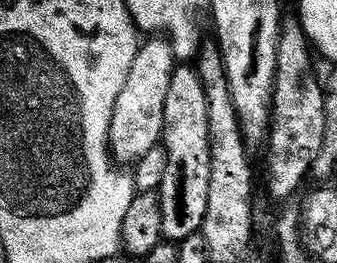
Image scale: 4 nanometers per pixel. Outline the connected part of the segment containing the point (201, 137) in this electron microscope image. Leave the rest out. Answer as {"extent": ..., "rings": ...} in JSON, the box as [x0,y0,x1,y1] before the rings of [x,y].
{"extent":[158,65,210,241],"rings":[[[192,65],[172,68],[170,86],[166,88],[166,105],[162,113],[164,133],[162,146],[168,164],[158,188],[162,213],[162,236],[178,241],[199,231],[206,217],[206,201],[210,193],[210,133],[208,106],[200,75]]]}

